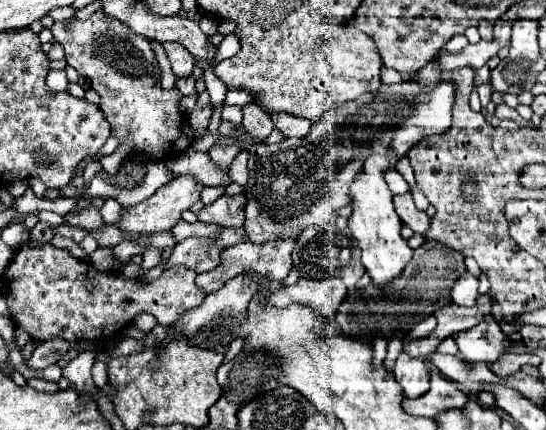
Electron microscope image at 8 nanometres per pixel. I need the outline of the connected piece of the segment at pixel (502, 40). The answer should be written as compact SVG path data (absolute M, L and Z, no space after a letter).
M517 16L517 18L513 18L513 20L509 20L509 22L499 20L499 22L495 24L493 42L495 42L499 48L505 48L505 46L509 44L509 40L511 40L511 24L513 24L515 20L519 20L519 16Z

